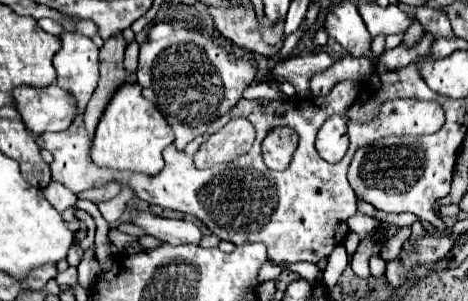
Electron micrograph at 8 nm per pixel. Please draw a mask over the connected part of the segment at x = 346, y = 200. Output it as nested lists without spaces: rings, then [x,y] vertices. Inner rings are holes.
[[[62,31],[60,35],[62,47],[54,55],[54,69],[58,73],[56,85],[70,91],[78,105],[80,113],[76,121],[60,133],[44,133],[36,139],[36,143],[42,149],[48,149],[54,157],[50,163],[52,179],[62,183],[66,189],[74,193],[82,193],[94,185],[104,185],[108,181],[128,181],[132,185],[136,197],[176,209],[188,215],[194,215],[206,223],[206,227],[218,235],[224,241],[232,241],[234,245],[254,243],[262,241],[268,247],[268,259],[272,263],[298,263],[298,261],[310,261],[318,263],[320,257],[328,257],[348,235],[348,217],[356,215],[356,195],[352,193],[352,187],[346,179],[348,163],[352,161],[356,149],[362,145],[370,145],[382,137],[388,135],[426,135],[436,133],[444,125],[444,113],[440,105],[426,103],[426,101],[408,101],[408,99],[396,99],[386,101],[380,109],[380,115],[370,123],[356,123],[350,121],[350,147],[342,161],[328,163],[324,161],[314,147],[314,139],[322,123],[332,115],[342,115],[350,109],[354,103],[354,97],[358,95],[354,81],[340,81],[332,87],[328,95],[322,97],[290,97],[286,101],[238,101],[236,109],[232,113],[224,115],[220,121],[216,121],[214,131],[224,127],[230,119],[246,117],[256,127],[256,141],[252,145],[252,151],[238,157],[232,163],[214,165],[210,169],[198,169],[194,165],[194,155],[198,147],[204,143],[208,133],[196,137],[186,149],[176,151],[174,145],[170,145],[164,151],[164,169],[154,177],[134,175],[128,173],[128,177],[116,177],[116,173],[108,173],[108,169],[100,169],[92,165],[90,159],[90,147],[92,139],[88,139],[88,133],[82,125],[82,113],[86,103],[90,101],[96,83],[98,83],[98,47],[82,33],[76,31]],[[274,127],[288,127],[294,129],[300,137],[298,147],[292,155],[292,161],[288,169],[284,171],[272,171],[264,165],[260,143],[266,137],[266,133]]]

